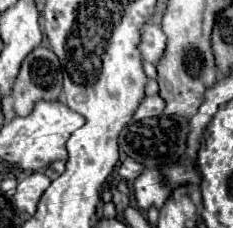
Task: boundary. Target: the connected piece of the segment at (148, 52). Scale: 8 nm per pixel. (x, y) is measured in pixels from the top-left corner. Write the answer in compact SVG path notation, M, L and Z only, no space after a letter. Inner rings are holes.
M147 22L145 30L143 30L143 38L141 38L143 60L147 60L151 64L159 62L165 54L165 48L167 48L167 38L165 38L161 26L157 26L153 22Z

